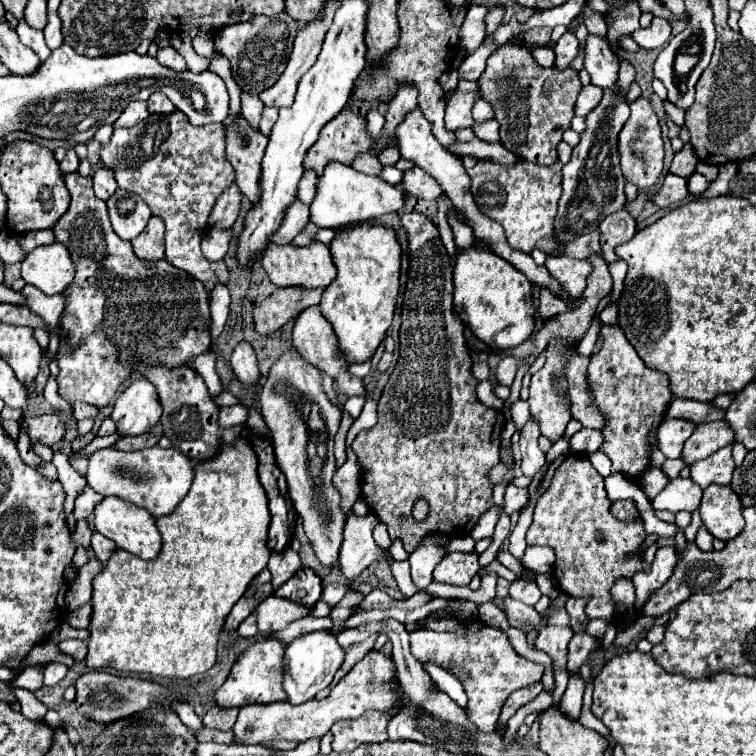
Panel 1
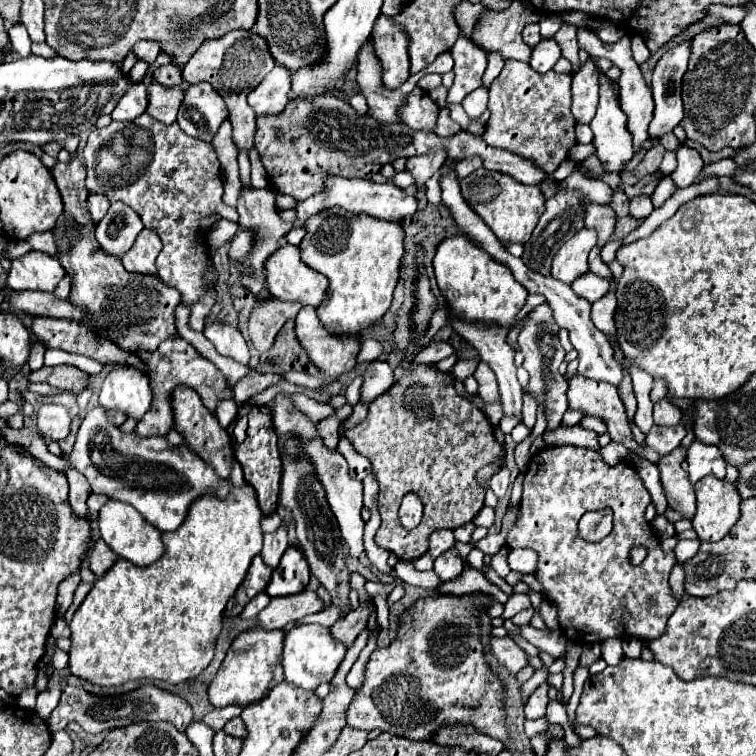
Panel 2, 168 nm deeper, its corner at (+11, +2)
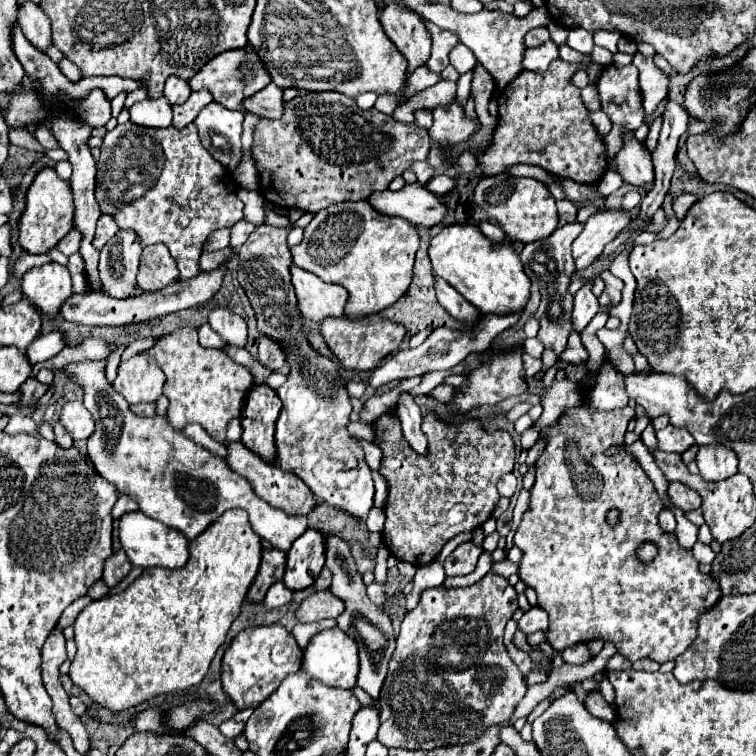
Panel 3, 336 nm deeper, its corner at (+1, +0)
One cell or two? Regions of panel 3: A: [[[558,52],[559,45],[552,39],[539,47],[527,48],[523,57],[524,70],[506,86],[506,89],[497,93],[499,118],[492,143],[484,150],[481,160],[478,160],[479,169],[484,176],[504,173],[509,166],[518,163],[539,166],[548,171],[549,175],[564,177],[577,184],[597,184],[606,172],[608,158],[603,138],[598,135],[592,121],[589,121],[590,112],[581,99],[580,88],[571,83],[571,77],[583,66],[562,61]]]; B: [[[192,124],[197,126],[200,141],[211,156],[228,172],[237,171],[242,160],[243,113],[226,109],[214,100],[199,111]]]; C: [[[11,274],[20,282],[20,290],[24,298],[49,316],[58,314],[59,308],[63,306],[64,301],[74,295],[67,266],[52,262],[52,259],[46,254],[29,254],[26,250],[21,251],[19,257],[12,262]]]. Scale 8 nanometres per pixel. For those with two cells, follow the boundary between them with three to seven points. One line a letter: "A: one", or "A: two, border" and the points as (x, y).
A: two, border (558, 59), (553, 60), (543, 72), (528, 68), (524, 70)
B: one
C: two, border (51, 262), (45, 262), (29, 268), (21, 276), (20, 281)

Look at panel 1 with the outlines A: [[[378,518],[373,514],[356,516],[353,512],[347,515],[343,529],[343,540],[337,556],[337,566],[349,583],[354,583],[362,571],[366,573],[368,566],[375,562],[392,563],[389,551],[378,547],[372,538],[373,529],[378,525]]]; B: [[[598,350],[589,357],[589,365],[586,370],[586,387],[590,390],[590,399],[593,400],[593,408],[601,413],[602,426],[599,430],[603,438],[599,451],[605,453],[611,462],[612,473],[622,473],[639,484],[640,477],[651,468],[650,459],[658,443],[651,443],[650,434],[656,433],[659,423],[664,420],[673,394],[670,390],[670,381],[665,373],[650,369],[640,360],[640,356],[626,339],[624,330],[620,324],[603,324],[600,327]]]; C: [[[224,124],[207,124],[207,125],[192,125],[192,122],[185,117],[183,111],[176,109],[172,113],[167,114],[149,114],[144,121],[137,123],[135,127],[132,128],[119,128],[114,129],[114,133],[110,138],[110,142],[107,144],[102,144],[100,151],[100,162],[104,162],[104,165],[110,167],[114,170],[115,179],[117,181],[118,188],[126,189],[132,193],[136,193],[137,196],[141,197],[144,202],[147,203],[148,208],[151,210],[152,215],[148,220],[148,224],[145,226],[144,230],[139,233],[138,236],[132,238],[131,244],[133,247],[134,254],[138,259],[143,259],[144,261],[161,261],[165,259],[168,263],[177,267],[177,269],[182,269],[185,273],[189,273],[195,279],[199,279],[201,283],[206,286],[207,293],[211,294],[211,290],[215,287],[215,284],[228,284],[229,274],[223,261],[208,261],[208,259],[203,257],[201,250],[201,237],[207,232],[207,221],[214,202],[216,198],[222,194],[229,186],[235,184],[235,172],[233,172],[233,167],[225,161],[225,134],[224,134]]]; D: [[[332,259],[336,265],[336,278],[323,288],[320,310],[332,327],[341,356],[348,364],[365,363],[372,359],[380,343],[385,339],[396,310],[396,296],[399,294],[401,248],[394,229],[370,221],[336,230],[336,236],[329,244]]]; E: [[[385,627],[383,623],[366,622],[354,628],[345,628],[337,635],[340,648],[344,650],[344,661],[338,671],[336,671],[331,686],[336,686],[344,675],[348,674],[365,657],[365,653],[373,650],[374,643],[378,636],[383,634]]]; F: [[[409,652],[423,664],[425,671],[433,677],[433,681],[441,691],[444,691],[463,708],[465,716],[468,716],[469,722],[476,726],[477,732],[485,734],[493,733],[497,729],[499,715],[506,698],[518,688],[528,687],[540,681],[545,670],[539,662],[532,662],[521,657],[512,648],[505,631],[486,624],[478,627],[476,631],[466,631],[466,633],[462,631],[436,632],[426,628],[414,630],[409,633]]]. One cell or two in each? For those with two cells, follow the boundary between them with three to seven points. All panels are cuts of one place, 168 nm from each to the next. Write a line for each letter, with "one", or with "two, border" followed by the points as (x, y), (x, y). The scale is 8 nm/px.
A: one
B: one
C: two, border (152, 215), (159, 216), (164, 223), (165, 258)
D: one
E: one
F: two, border (423, 664), (435, 663), (445, 671), (450, 672), (460, 682), (466, 696), (464, 708)

